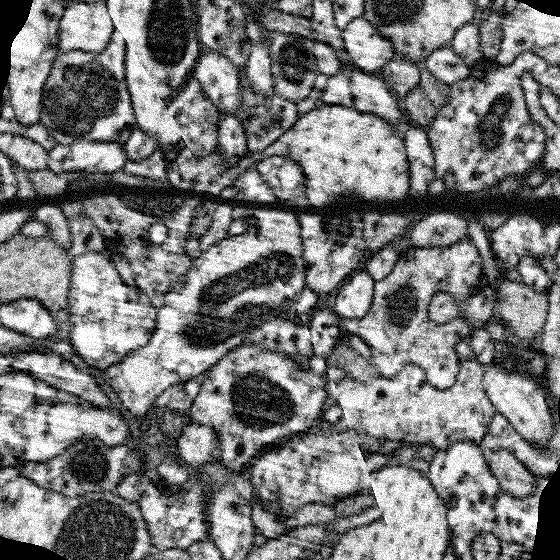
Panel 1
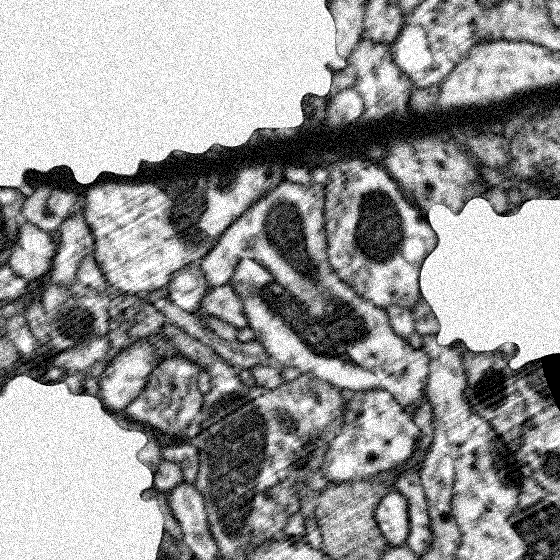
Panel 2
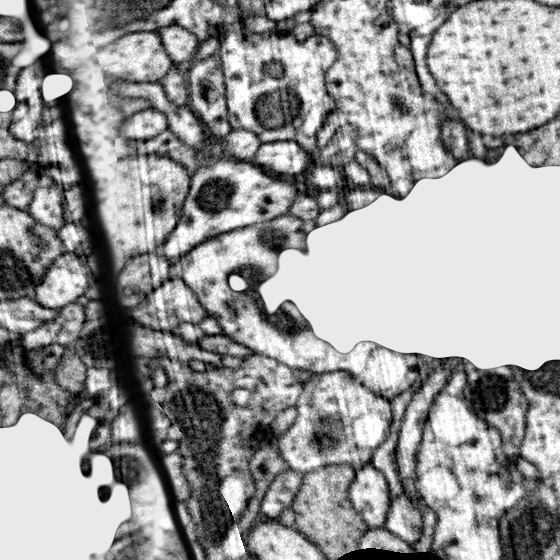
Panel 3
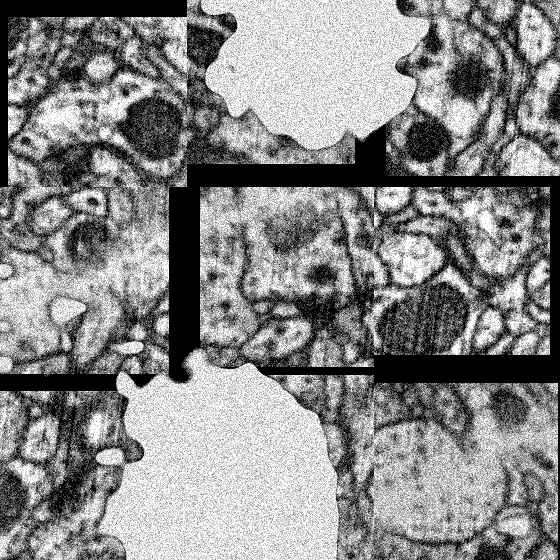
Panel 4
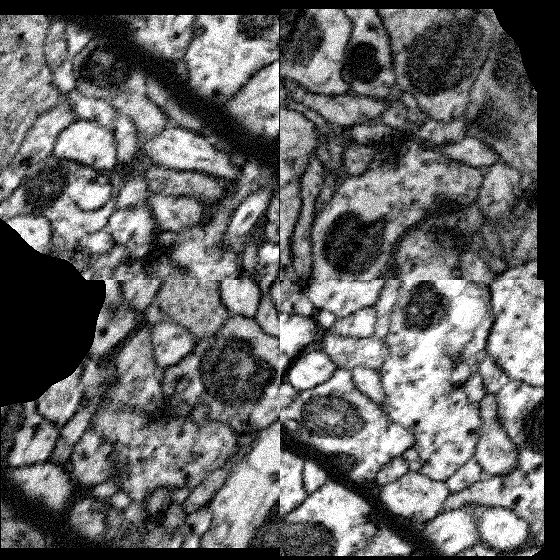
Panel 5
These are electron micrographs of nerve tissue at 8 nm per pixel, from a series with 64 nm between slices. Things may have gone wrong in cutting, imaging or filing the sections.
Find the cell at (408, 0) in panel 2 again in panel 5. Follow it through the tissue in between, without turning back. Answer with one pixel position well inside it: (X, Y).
(497, 454)

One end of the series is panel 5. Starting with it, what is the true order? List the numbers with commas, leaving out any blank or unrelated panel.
5, 4, 3, 1, 2

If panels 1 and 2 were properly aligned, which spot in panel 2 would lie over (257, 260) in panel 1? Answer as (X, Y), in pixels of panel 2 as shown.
(272, 305)

